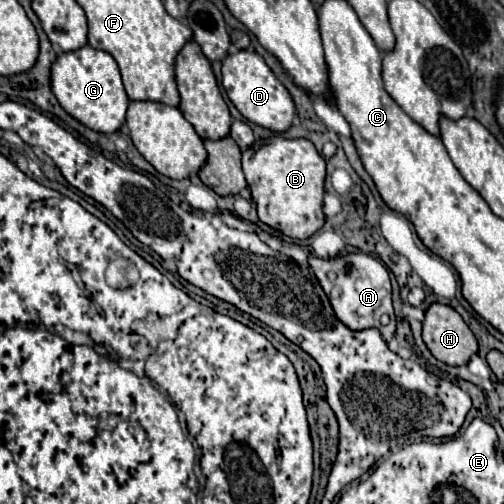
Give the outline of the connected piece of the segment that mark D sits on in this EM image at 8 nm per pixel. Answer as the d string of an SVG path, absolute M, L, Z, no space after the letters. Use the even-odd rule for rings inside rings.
M240 50L234 54L228 54L222 60L222 86L232 100L232 104L238 108L238 112L268 130L284 132L292 126L292 120L296 116L296 108L292 102L292 96L282 86L282 82L272 74L272 70L266 66L264 58L250 50Z

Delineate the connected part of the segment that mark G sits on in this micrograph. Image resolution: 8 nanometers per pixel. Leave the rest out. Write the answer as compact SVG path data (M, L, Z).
M82 46L72 52L62 52L52 62L50 80L52 80L52 92L58 98L60 106L78 122L82 122L86 128L110 134L124 124L124 114L130 98L124 92L118 64L108 52L96 50L92 46Z

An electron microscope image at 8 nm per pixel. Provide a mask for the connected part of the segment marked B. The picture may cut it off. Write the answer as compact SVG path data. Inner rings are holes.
M276 136L260 148L248 148L242 152L242 172L246 176L252 200L256 202L258 218L264 224L298 240L310 238L322 228L326 164L310 140L284 140L282 136Z

